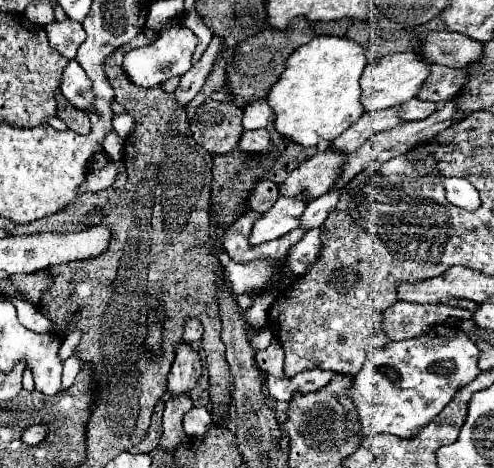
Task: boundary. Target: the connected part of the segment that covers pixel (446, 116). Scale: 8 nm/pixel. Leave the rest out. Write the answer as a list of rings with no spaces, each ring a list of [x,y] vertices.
[[[457,97],[455,99],[451,99],[451,101],[447,101],[437,113],[433,113],[429,119],[423,119],[423,121],[417,121],[417,123],[405,123],[405,125],[401,125],[401,127],[395,127],[395,129],[389,129],[389,131],[381,131],[381,133],[377,133],[377,135],[373,135],[357,153],[353,153],[353,155],[349,155],[345,161],[343,161],[343,169],[341,169],[341,175],[337,177],[337,181],[329,187],[329,191],[335,191],[335,187],[341,187],[341,185],[347,185],[359,171],[363,171],[363,169],[367,169],[377,157],[383,157],[385,155],[385,161],[389,161],[391,157],[395,157],[395,155],[399,155],[399,153],[405,153],[405,151],[409,151],[411,147],[415,147],[417,143],[421,143],[421,141],[427,141],[427,139],[431,139],[431,137],[435,137],[435,133],[441,133],[443,129],[447,129],[447,127],[451,127],[451,125],[455,125],[455,123],[459,123],[459,121],[455,121],[455,113],[457,113]]]

